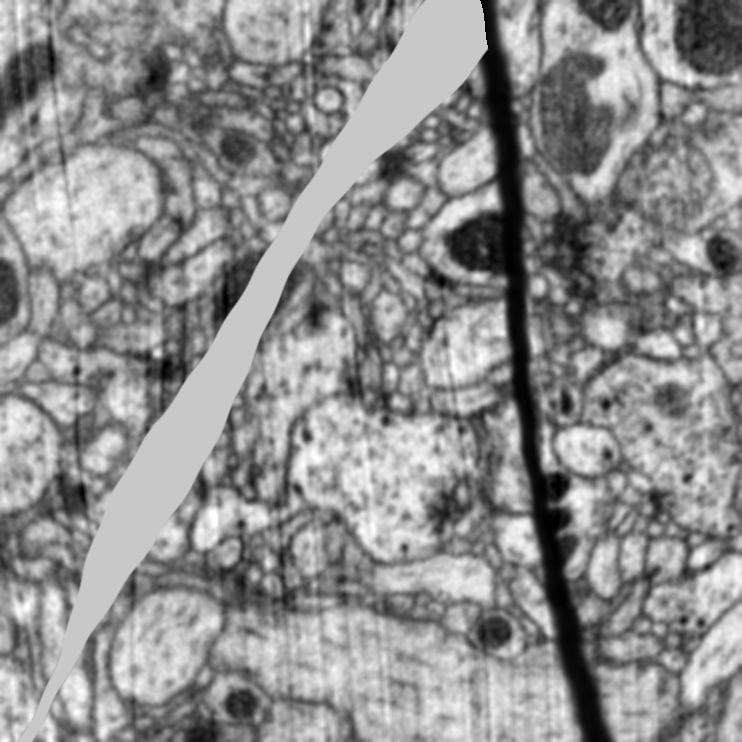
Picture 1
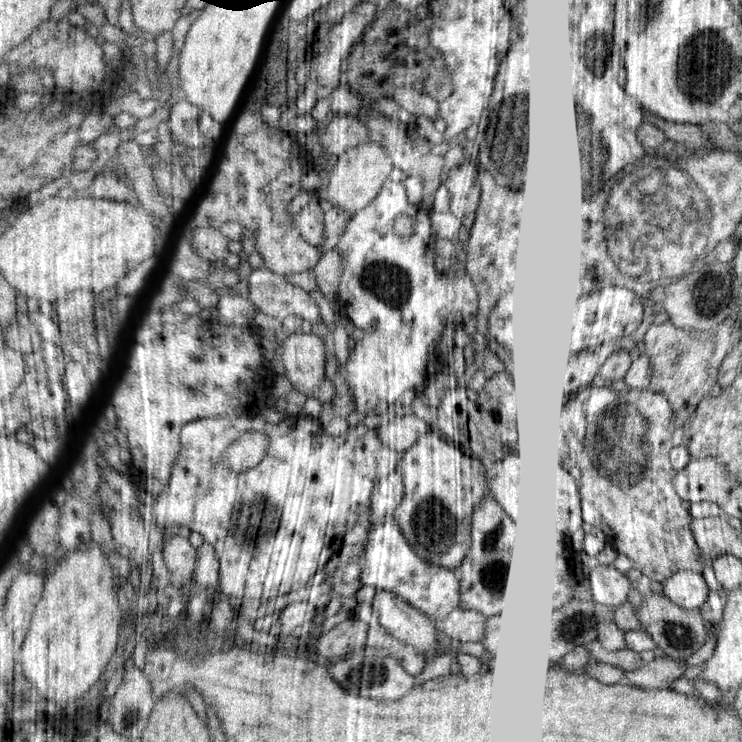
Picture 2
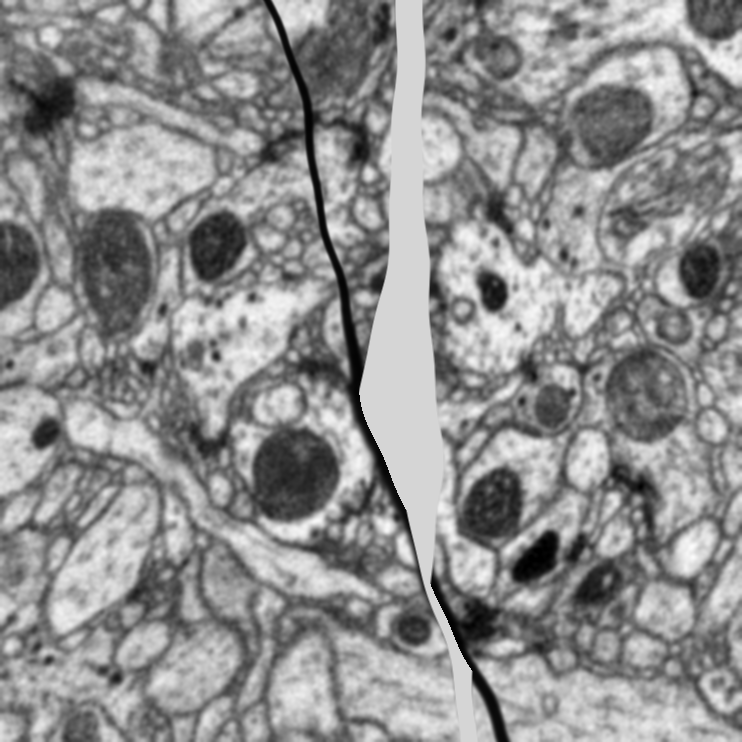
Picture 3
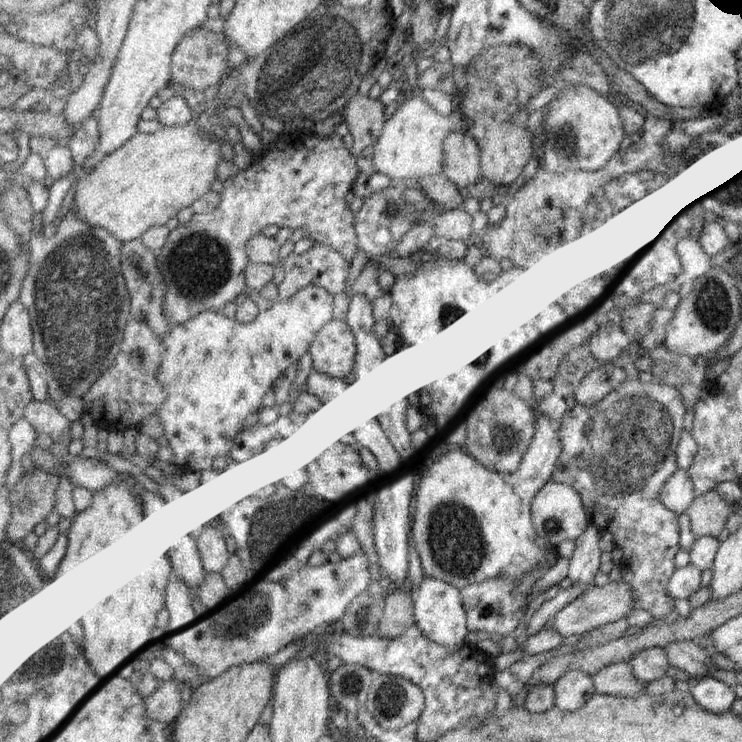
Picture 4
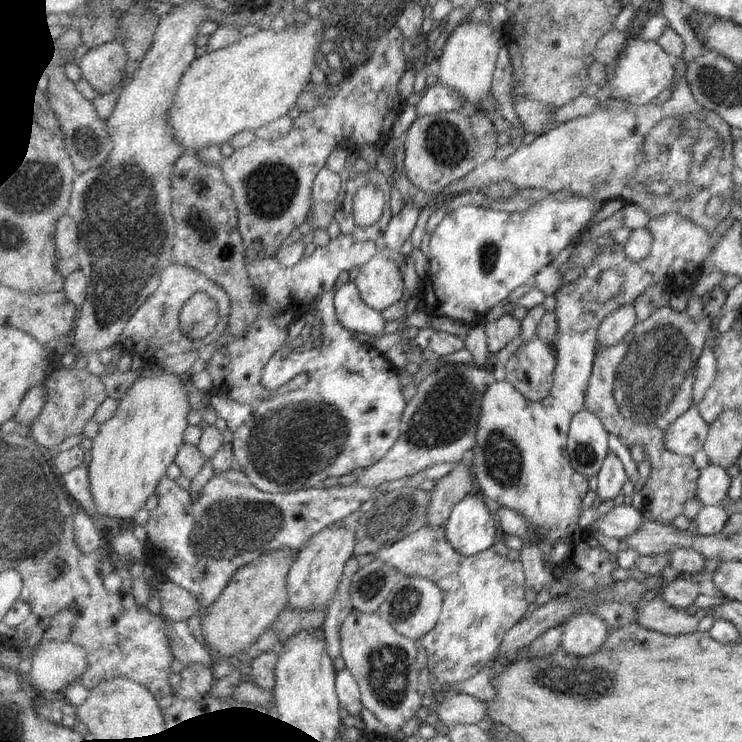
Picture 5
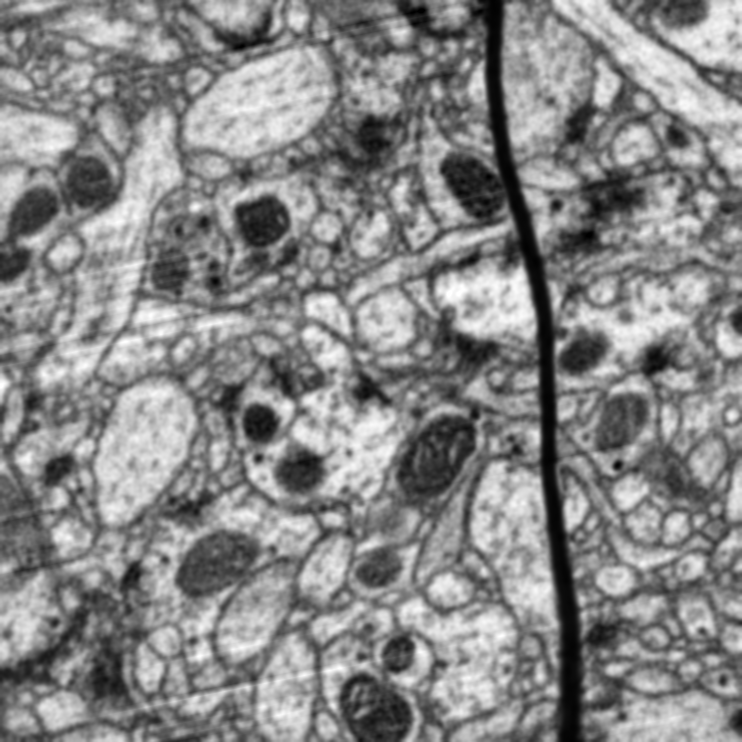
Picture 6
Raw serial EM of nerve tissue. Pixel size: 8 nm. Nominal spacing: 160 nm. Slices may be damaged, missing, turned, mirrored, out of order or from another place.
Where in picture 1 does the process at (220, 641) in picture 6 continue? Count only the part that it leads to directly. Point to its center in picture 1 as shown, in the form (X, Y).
(300, 739)

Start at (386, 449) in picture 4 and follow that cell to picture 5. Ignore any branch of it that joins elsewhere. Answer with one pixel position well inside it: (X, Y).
(355, 315)

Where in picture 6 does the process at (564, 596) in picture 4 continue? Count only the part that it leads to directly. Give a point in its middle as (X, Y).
(620, 583)

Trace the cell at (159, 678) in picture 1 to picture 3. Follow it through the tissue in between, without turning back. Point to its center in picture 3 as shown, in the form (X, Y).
(105, 565)

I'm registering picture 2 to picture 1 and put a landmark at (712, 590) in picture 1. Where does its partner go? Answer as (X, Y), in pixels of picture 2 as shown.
(697, 633)

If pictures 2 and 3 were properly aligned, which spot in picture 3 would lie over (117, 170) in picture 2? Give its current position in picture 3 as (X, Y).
(164, 107)

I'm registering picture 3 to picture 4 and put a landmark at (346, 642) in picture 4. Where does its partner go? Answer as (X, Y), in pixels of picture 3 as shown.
(359, 584)

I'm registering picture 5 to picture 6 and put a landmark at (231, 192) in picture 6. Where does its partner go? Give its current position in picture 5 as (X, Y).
(246, 159)

